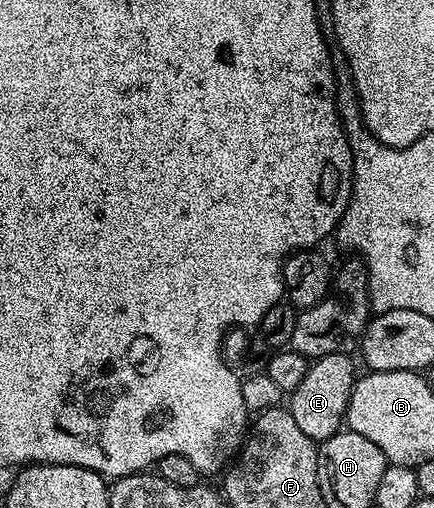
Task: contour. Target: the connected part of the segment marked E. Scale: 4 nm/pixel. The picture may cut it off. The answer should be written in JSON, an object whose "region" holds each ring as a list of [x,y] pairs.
{"region":[[[342,353],[312,360],[307,369],[307,377],[303,377],[303,381],[299,381],[299,389],[288,396],[287,409],[291,417],[295,417],[299,429],[303,429],[303,433],[315,441],[330,439],[335,432],[342,430],[345,423],[347,405],[351,401],[355,382],[353,363],[349,357]]]}

